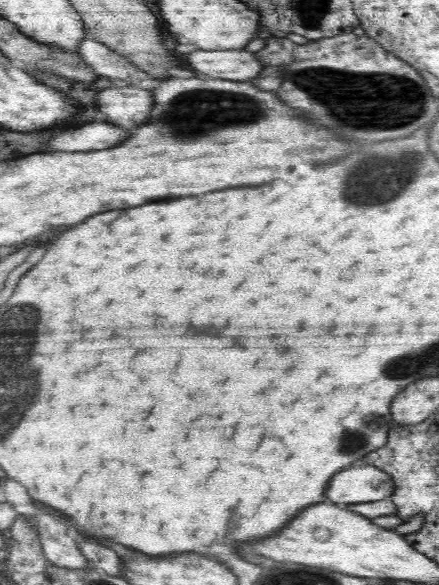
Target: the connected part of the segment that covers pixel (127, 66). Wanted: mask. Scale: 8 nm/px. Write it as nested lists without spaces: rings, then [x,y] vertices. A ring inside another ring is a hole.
[[[84,37],[79,44],[79,54],[94,72],[105,80],[124,81],[143,89],[158,83],[157,78],[146,74],[142,68],[129,62],[126,57],[114,52],[101,42]]]

